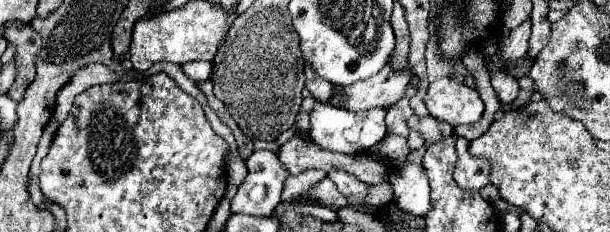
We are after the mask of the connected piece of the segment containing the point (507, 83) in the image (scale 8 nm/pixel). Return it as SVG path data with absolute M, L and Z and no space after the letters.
M502 70L492 72L492 86L494 86L500 102L504 102L504 104L510 104L518 96L518 90L520 90L518 80Z

